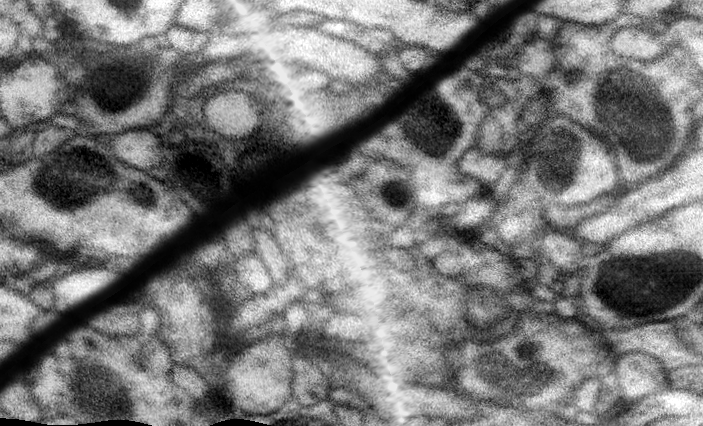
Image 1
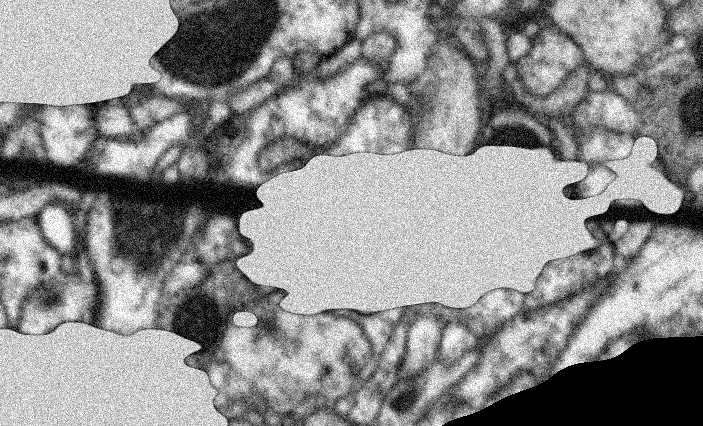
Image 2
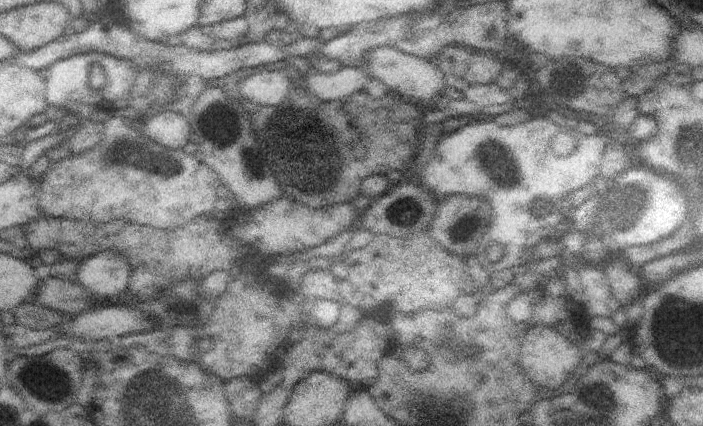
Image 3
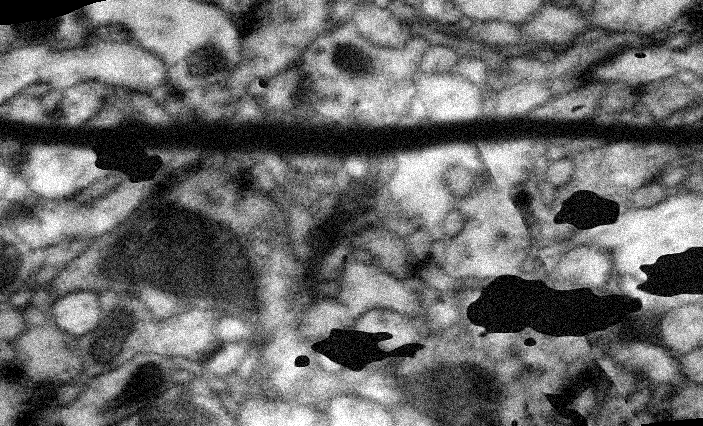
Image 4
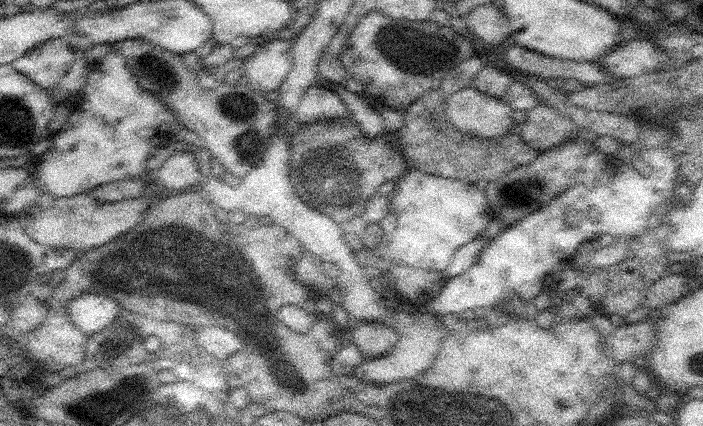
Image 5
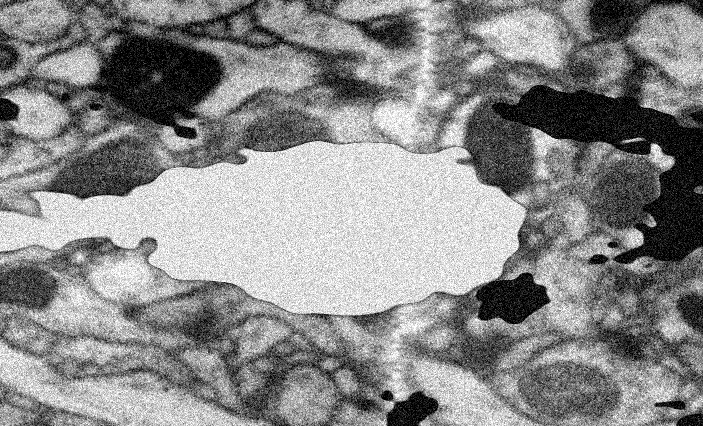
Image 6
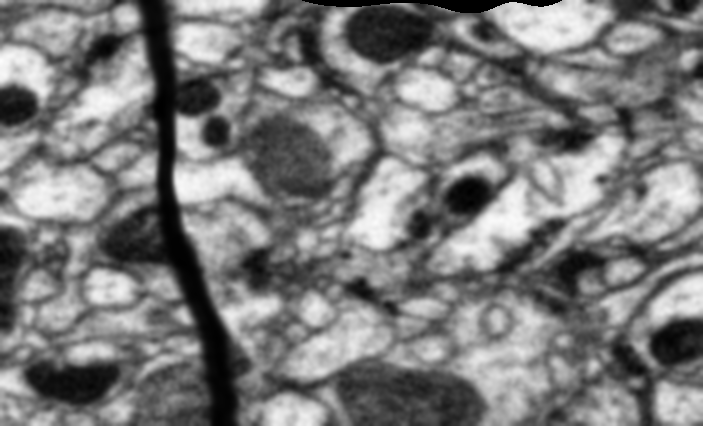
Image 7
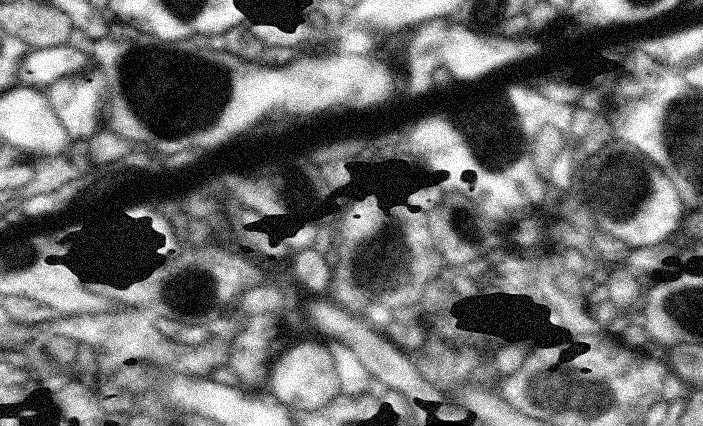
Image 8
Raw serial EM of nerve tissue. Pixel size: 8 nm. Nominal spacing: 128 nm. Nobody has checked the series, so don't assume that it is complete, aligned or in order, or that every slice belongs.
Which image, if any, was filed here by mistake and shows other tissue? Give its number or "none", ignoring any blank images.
2

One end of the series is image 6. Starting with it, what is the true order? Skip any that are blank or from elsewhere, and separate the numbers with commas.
6, 8, 1, 3, 7, 5, 4

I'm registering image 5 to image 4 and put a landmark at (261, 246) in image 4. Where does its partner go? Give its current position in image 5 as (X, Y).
(273, 269)

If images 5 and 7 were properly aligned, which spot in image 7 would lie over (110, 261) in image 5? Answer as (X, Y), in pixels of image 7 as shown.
(113, 233)

